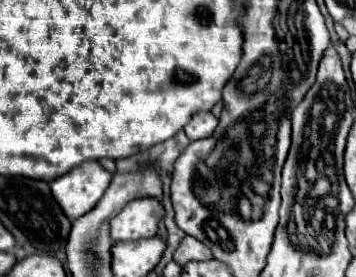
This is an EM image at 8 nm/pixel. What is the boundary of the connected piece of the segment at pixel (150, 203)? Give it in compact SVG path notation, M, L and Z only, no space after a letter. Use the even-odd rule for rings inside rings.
M137 198L131 200L113 220L111 220L111 240L139 240L153 238L157 224L163 218L163 204L157 198Z

